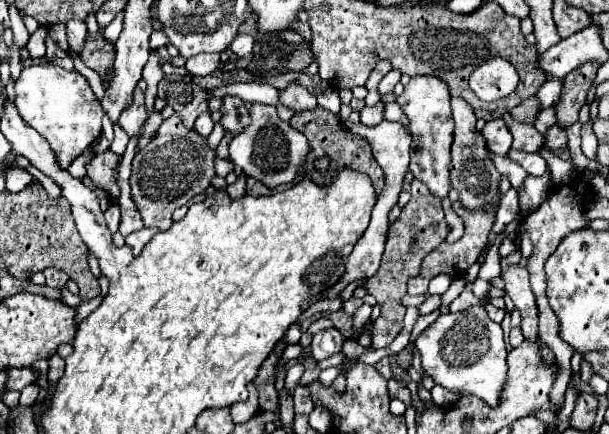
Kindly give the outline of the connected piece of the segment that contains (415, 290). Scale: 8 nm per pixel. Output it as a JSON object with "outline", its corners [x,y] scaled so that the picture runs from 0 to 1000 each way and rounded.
{"outline":[[[829,403],[819,408],[819,454],[810,459],[806,468],[800,468],[793,482],[777,482],[777,486],[773,486],[773,482],[760,477],[754,463],[747,463],[747,468],[741,472],[744,486],[760,505],[764,537],[760,537],[760,546],[757,546],[754,555],[747,555],[747,560],[727,555],[721,569],[714,569],[708,583],[698,588],[695,611],[691,611],[691,629],[688,629],[685,638],[672,643],[672,680],[695,680],[695,675],[701,675],[701,657],[704,657],[708,638],[714,638],[714,634],[721,634],[721,629],[734,629],[734,634],[741,634],[741,638],[757,638],[757,634],[764,634],[764,624],[783,601],[787,583],[793,578],[793,569],[796,569],[796,560],[800,560],[800,546],[803,546],[806,528],[810,528],[813,486],[816,486],[816,477],[819,477],[819,468],[823,468],[826,449],[836,440],[836,431],[839,431],[836,412],[833,412]]]}

